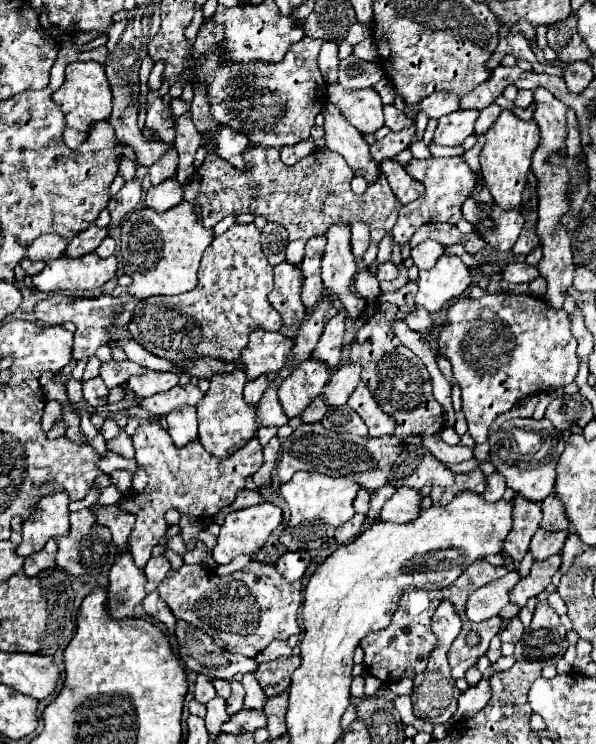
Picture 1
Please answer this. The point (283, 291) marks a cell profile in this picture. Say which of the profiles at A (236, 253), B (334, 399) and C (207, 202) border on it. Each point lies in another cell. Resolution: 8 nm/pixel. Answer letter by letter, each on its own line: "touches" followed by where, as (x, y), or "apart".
A: touches (269, 300)
B: apart
C: touches (292, 263)

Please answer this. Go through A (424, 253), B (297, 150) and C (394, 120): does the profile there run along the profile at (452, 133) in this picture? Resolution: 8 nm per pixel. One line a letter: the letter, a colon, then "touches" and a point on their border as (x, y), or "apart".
A: apart
B: apart
C: apart

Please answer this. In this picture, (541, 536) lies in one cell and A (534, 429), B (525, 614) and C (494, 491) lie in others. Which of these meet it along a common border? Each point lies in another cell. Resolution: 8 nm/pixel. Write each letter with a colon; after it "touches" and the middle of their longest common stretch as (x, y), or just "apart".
A: apart
B: apart
C: apart

